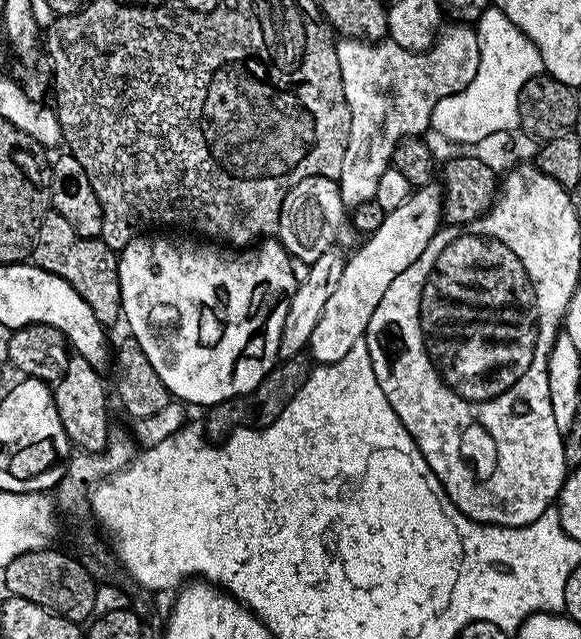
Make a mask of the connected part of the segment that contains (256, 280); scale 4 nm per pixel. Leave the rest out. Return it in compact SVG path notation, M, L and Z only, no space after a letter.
M144 234L134 236L132 240L118 253L119 258L119 285L121 286L121 302L123 303L122 319L127 320L131 327L130 339L136 340L145 350L145 358L153 365L153 370L161 374L161 382L169 389L176 401L184 400L187 404L207 404L214 406L231 400L235 396L245 397L264 378L271 373L279 360L279 343L281 342L281 326L285 326L285 314L289 310L289 302L295 293L297 283L297 272L291 269L292 257L287 255L278 239L267 238L254 246L244 247L242 250L228 250L223 246L216 246L211 242L199 242L203 244L174 244L166 240L163 234Z

